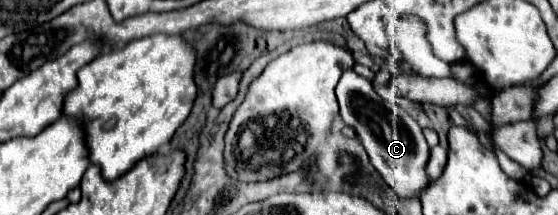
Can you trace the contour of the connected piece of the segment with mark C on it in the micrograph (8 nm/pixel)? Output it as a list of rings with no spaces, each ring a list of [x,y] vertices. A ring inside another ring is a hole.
[[[345,72],[337,84],[337,100],[341,106],[341,118],[347,126],[353,126],[361,138],[373,168],[383,176],[397,198],[421,198],[429,188],[431,178],[427,174],[429,146],[421,132],[421,126],[397,104],[383,104],[381,96],[373,90],[371,82],[355,72]]]

